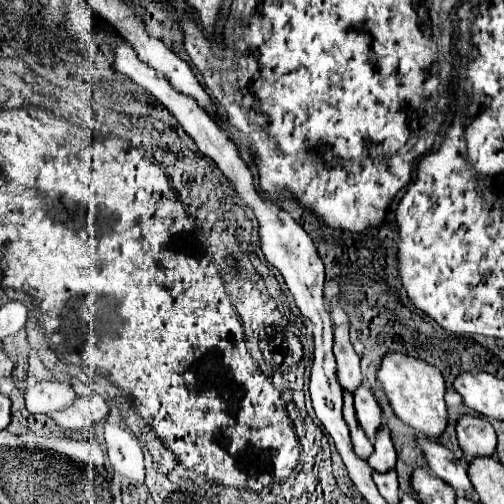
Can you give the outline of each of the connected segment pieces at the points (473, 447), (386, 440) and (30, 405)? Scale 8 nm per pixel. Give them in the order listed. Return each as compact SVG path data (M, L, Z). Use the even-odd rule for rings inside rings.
M472 414L460 416L456 436L468 462L476 456L496 456L496 432L486 418Z
M382 424L382 428L376 434L374 454L368 458L368 466L374 472L388 472L396 468L396 450L390 440L390 430L386 428L386 424Z
M40 380L32 384L26 394L26 408L32 414L52 414L74 402L74 390L70 382L50 382Z

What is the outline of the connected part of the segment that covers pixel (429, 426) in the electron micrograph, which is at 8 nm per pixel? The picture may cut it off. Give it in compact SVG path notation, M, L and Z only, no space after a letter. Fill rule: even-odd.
M390 350L382 358L376 378L382 386L382 390L386 392L396 416L404 424L408 424L416 434L422 434L428 438L438 438L444 432L446 422L448 422L448 412L446 412L446 404L444 404L446 386L444 386L444 378L438 368L426 364L424 360Z

